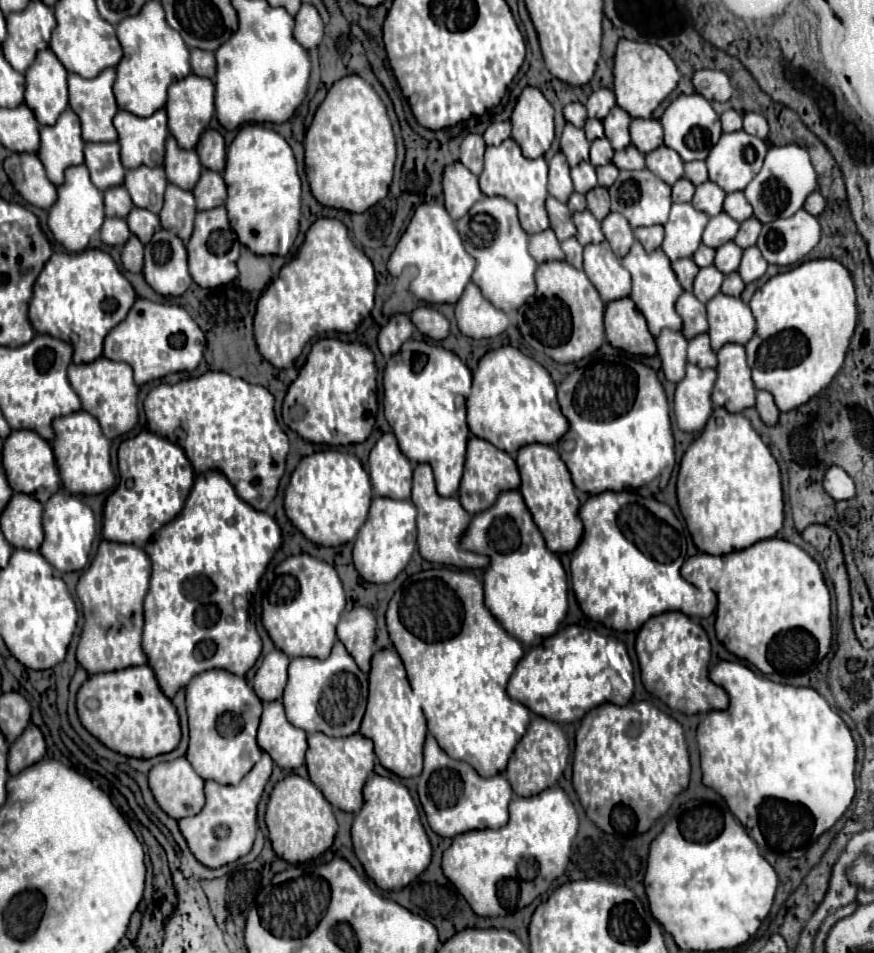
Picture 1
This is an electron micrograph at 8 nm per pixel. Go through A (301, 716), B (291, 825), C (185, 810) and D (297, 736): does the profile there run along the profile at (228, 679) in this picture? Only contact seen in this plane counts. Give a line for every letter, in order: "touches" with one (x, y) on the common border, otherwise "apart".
A: apart
B: apart
C: touches (193, 769)
D: touches (257, 729)

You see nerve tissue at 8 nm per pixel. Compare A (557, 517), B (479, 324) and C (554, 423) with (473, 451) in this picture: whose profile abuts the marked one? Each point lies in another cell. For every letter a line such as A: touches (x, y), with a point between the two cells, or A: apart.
A: touches (518, 473)
B: apart
C: touches (493, 444)

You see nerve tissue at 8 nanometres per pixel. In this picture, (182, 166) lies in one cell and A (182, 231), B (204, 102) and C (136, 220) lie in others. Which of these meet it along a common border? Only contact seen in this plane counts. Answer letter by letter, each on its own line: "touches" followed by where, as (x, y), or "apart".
A: touches (180, 188)
B: touches (178, 143)
C: apart

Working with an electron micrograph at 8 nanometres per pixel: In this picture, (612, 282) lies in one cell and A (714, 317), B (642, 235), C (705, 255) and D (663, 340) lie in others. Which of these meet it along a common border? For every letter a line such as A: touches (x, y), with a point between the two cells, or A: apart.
A: apart
B: apart
C: apart
D: apart

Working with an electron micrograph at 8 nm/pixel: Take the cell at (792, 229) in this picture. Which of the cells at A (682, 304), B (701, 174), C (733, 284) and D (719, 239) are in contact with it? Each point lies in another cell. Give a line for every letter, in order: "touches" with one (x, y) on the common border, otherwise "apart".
A: apart
B: apart
C: apart
D: apart

